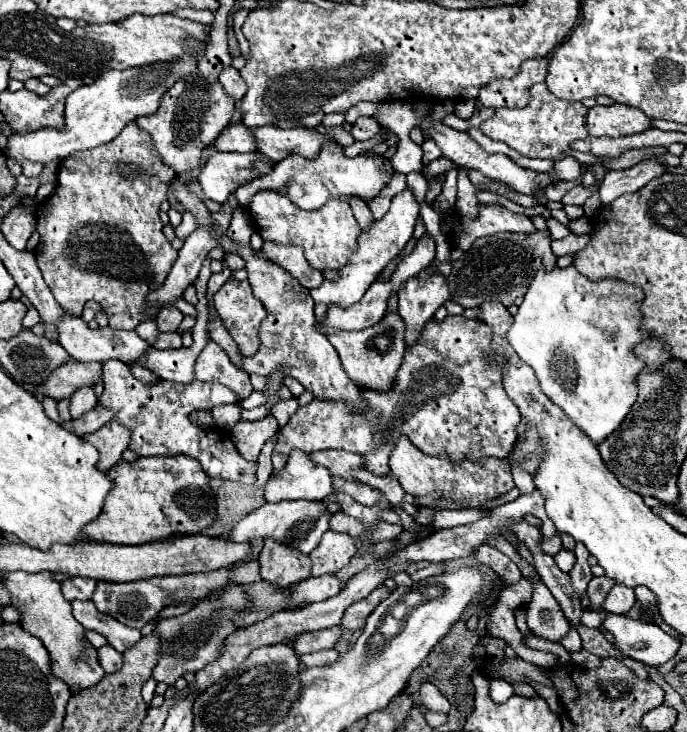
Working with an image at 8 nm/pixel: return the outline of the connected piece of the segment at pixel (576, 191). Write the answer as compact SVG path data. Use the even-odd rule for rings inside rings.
M594 182L592 186L582 186L582 184L578 184L578 186L574 186L564 198L562 198L562 204L576 204L576 206L582 206L594 192L596 192L596 188L598 188L598 182Z

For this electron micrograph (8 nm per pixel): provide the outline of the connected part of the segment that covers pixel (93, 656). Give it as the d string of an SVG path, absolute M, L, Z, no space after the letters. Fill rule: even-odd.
M10 572L2 580L4 586L12 594L12 604L20 606L22 610L22 628L32 636L40 638L46 650L52 656L52 672L62 678L70 688L90 688L104 678L104 670L98 662L96 650L86 642L82 624L72 616L70 602L64 600L60 592L60 584L52 580L50 572L28 574L28 572ZM86 654L86 658L80 658Z

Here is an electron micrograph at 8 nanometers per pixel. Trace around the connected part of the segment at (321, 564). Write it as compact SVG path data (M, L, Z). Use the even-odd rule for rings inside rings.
M326 530L318 548L312 550L312 572L310 576L324 576L336 574L344 566L348 566L350 558L356 554L354 540L348 534Z

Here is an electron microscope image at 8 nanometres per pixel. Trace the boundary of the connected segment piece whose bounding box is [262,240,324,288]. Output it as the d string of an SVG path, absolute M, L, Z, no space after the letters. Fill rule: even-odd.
M266 240L262 252L276 264L282 264L282 268L286 268L304 288L316 288L324 282L322 272L308 264L308 260L304 258L304 250L300 246L284 246Z

